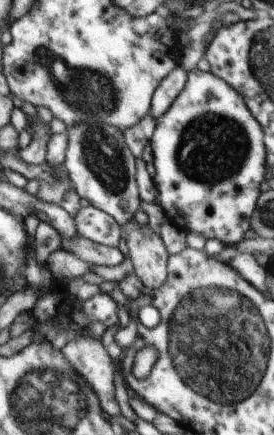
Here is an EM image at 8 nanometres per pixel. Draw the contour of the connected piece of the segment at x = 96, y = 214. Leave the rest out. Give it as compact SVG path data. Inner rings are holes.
M94 206L80 208L74 217L78 236L82 236L96 245L118 247L120 226L117 221Z

